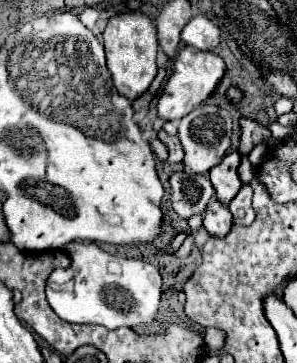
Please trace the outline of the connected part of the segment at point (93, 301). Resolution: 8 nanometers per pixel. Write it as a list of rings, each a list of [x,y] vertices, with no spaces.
[[[72,242],[64,246],[68,256],[72,258],[70,268],[56,268],[56,272],[50,274],[48,284],[46,284],[46,296],[52,306],[52,310],[66,322],[72,324],[102,324],[110,330],[128,326],[128,328],[140,328],[142,324],[152,324],[154,314],[158,312],[160,306],[160,288],[162,288],[162,276],[160,272],[142,260],[130,260],[122,256],[114,256],[104,252],[96,244],[82,244],[82,242]]]

